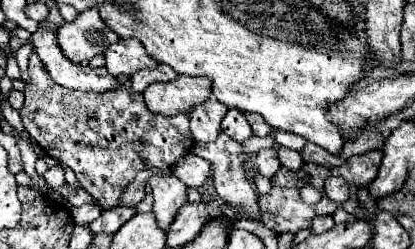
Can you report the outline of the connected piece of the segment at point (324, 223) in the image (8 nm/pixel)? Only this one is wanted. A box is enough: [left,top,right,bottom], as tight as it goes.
[311,215,333,233]

